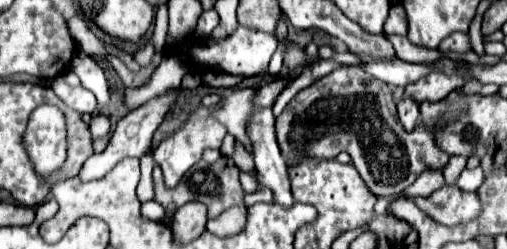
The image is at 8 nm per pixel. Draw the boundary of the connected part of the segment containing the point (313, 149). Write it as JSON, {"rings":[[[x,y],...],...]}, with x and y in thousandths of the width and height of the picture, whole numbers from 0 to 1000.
{"rings":[[[673,265],[594,361],[566,418],[558,458],[546,474],[546,562],[566,659],[578,659],[594,618],[602,627],[602,610],[621,635],[653,635],[653,610],[688,610],[696,667],[724,755],[740,787],[767,787],[811,747],[838,683],[874,691],[886,618],[862,586],[858,538],[862,514],[897,482],[905,474],[870,474],[858,490],[854,522],[826,490],[811,530],[803,530],[783,474],[767,345],[720,305],[704,265]]]}

